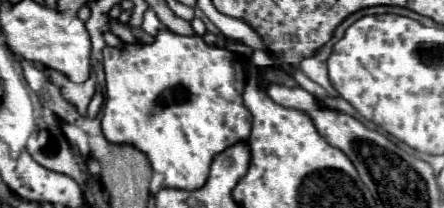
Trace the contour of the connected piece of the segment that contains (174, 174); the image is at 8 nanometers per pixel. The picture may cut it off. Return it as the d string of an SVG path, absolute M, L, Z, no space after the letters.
M160 31L152 45L124 45L122 49L106 47L106 105L102 131L110 143L128 143L146 153L156 173L164 175L162 187L198 189L206 183L212 159L226 147L246 141L250 135L250 111L242 103L246 83L244 57L230 49L210 47L200 37L184 37L172 31Z

